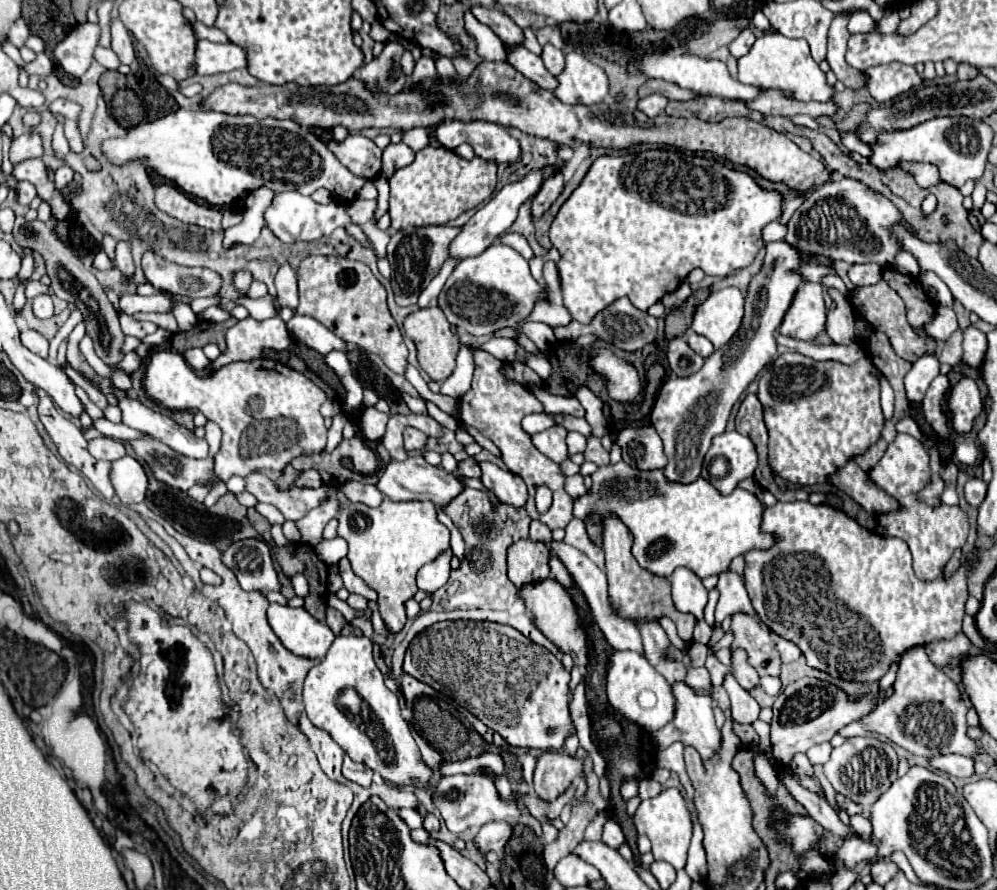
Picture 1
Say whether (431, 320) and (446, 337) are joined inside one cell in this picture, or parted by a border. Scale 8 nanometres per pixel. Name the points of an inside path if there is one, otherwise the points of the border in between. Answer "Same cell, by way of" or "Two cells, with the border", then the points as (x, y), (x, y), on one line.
Same cell, by way of (432, 334)

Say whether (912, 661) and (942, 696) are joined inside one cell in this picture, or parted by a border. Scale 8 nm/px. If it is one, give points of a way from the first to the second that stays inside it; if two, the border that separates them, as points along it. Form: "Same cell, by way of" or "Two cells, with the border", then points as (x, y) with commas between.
Same cell, by way of (915, 675)

